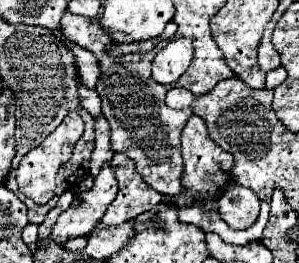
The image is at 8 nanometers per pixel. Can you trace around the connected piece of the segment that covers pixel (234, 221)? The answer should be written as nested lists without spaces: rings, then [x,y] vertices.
[[[234,183],[220,197],[218,213],[228,227],[248,229],[258,217],[258,197],[250,189]]]

